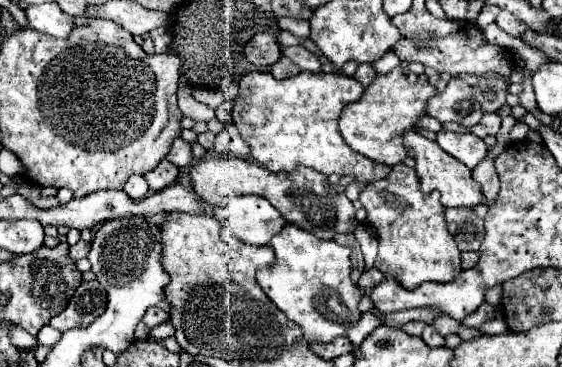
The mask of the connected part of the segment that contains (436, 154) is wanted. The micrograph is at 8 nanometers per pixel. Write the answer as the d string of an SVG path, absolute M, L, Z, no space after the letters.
M408 130L406 134L402 134L404 138L404 146L414 150L414 160L416 160L416 172L420 178L420 186L424 194L430 194L432 190L438 190L442 194L442 204L446 208L472 208L482 204L484 194L478 186L478 182L474 182L472 172L458 162L454 156L446 154L436 142L420 136L416 130Z

